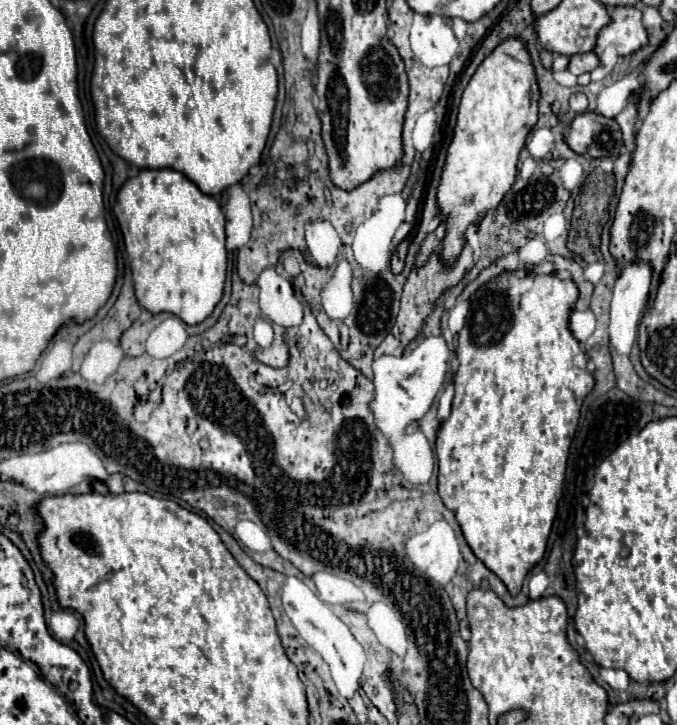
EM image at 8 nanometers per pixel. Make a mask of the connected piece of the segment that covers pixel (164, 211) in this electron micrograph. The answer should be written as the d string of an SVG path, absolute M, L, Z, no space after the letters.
M142 169L118 191L114 213L123 233L138 303L152 315L172 313L186 325L202 323L222 299L228 265L224 215L216 199L200 193L188 177L174 169Z

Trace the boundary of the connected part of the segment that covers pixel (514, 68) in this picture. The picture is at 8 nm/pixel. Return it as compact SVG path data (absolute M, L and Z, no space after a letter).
M520 37L502 41L472 75L460 101L454 139L448 147L446 165L438 185L438 207L446 215L444 261L454 261L462 251L468 225L480 221L488 209L494 209L516 181L518 153L538 121L538 99L540 87L532 57Z

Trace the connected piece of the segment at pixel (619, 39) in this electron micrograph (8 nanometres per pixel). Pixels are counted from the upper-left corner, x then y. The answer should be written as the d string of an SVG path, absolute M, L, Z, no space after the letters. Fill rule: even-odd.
M614 7L610 11L612 25L600 31L596 41L596 53L600 55L608 45L614 45L618 55L632 55L648 43L648 33L642 23L642 11L638 7Z

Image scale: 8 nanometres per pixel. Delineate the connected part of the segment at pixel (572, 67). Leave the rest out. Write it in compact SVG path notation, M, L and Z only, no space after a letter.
M592 51L592 53L582 53L582 55L576 55L576 57L570 57L568 71L574 73L574 75L582 75L582 73L590 73L598 65L600 65L598 55Z

